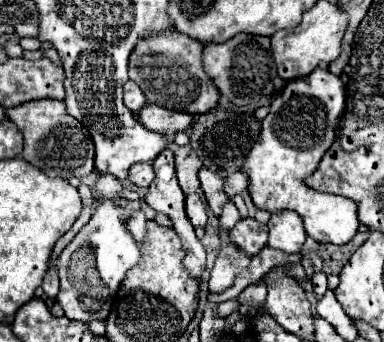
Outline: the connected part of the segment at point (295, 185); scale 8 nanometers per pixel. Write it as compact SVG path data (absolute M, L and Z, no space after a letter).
M316 68L304 80L290 80L270 104L268 116L262 120L262 132L248 152L242 172L248 174L250 196L256 208L278 212L294 210L302 216L306 234L318 242L346 244L358 232L358 206L344 196L320 194L306 186L304 178L310 176L322 156L336 140L336 130L344 112L344 84L326 68Z

